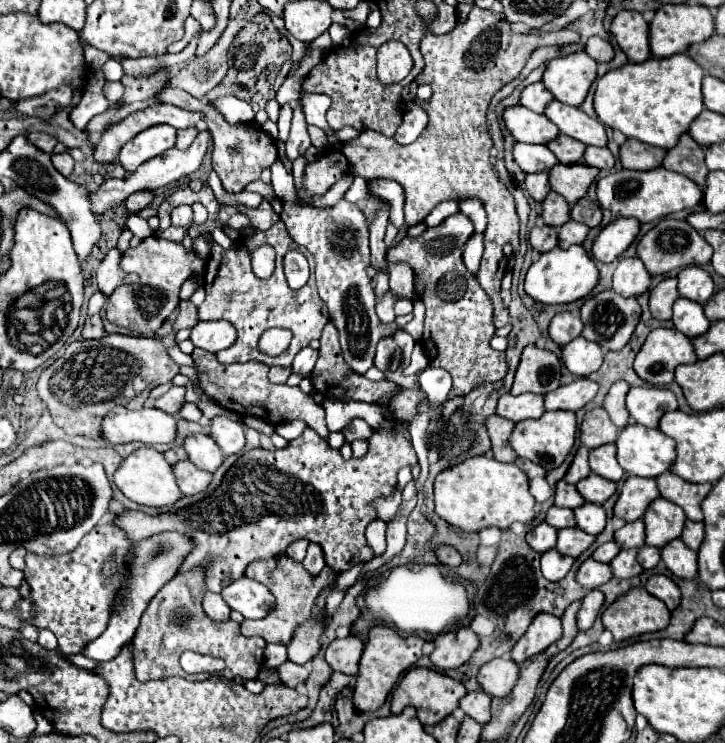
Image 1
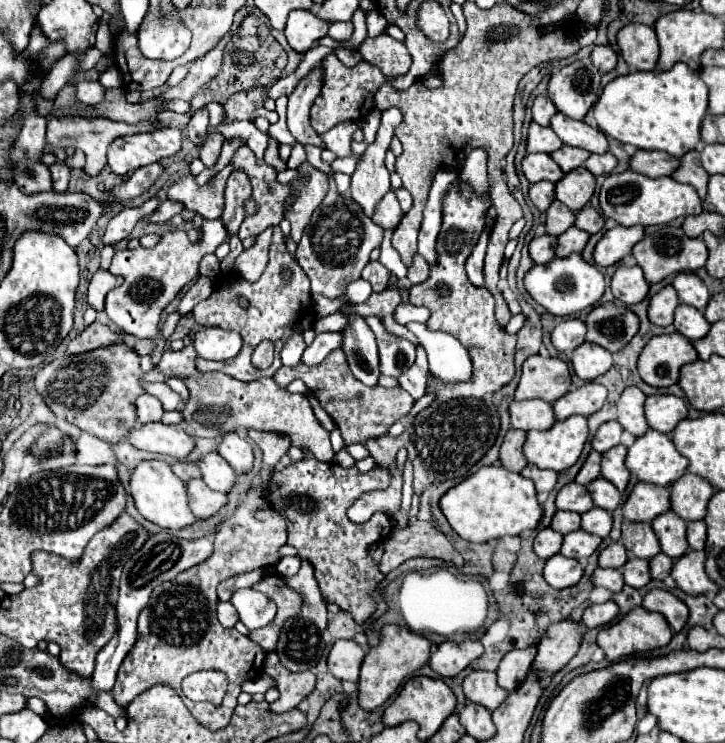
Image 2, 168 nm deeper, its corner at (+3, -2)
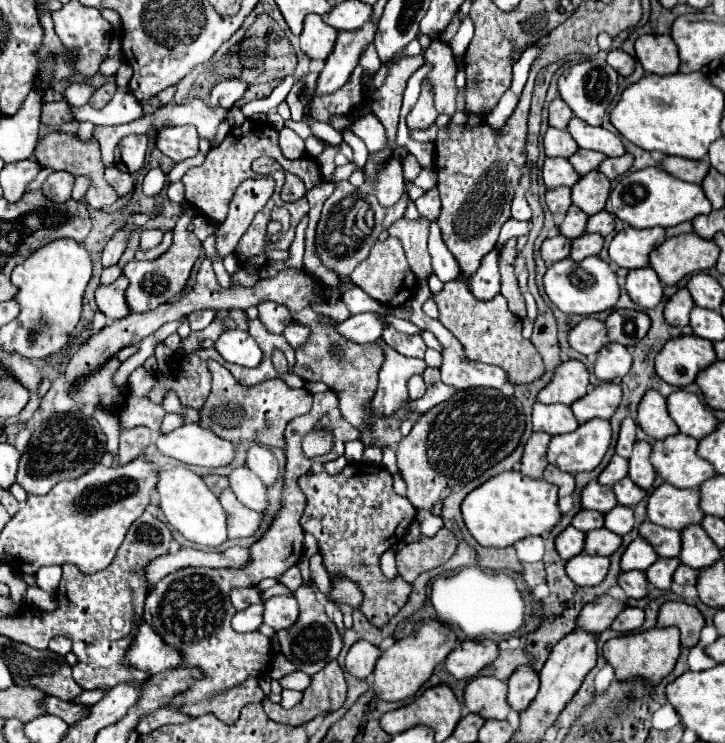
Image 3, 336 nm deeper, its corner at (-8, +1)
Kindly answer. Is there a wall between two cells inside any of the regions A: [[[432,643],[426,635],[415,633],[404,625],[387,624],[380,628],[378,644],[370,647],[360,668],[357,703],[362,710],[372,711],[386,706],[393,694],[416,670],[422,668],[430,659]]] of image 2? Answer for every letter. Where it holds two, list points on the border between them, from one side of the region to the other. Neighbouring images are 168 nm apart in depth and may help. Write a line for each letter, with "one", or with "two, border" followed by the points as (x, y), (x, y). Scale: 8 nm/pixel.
A: one

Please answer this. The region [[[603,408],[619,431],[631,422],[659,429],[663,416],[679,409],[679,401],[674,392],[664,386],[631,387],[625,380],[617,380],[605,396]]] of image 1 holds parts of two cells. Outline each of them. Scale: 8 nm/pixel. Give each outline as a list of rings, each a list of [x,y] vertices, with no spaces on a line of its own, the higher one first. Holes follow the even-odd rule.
[[[617,380],[605,396],[603,408],[608,412],[610,420],[619,428],[619,431],[632,422],[626,405],[626,395],[630,388],[631,384],[625,380]]]
[[[647,384],[631,387],[626,395],[626,405],[633,423],[653,429],[659,429],[659,422],[667,412],[679,409],[674,392],[664,386]]]

